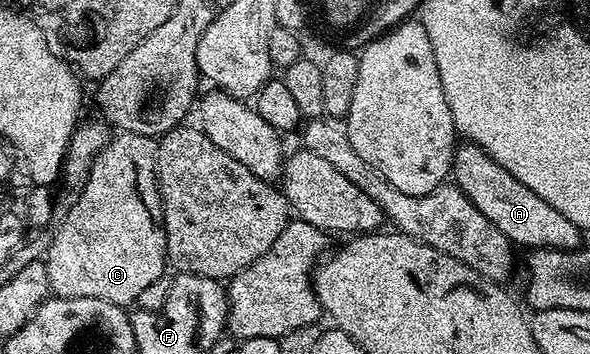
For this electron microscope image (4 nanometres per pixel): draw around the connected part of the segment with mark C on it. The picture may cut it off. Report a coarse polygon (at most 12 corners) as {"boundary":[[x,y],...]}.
{"boundary":[[120,131],[46,254],[55,296],[128,307],[168,252],[156,146]]}

